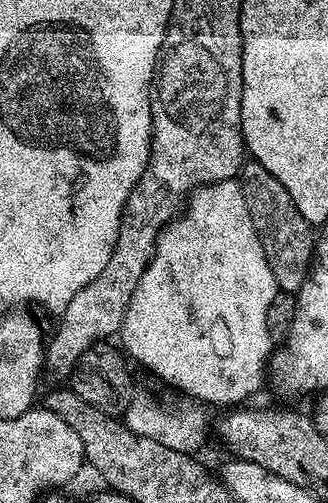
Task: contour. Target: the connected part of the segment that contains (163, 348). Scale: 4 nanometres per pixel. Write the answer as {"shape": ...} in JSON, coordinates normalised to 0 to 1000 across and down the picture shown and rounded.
{"shape":[[[704,356],[613,368],[482,469],[470,511],[439,547],[427,547],[427,563],[415,563],[415,579],[402,579],[390,618],[372,636],[369,692],[399,720],[424,718],[488,755],[570,781],[579,787],[570,791],[631,807],[723,807],[747,799],[738,797],[747,789],[768,787],[799,757],[805,765],[829,708],[829,680],[811,648],[817,602],[829,602],[851,579],[829,531],[817,531],[817,515],[805,515],[805,491],[793,467],[780,467],[768,427],[756,427],[735,366]]]}

